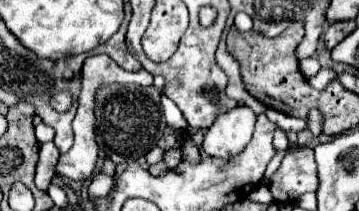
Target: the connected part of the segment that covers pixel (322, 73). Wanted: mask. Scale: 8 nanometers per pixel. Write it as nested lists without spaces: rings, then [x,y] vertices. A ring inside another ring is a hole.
[[[321,68],[315,76],[311,76],[307,82],[315,88],[315,90],[325,90],[327,88],[327,84],[331,82],[331,80],[335,80],[337,78],[337,74],[335,74],[335,70],[331,70],[331,68]]]

